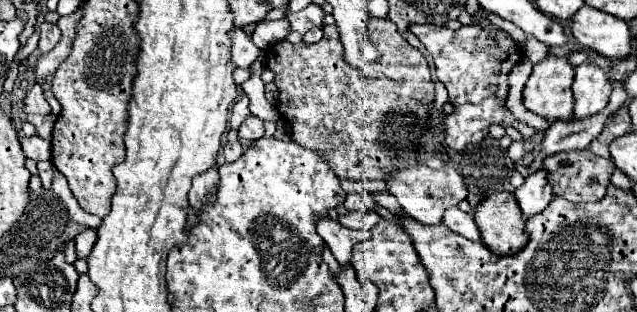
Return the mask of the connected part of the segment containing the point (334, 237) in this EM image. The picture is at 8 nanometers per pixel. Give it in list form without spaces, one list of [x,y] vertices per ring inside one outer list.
[[[321,217],[317,219],[317,233],[323,237],[323,241],[329,245],[331,253],[341,265],[349,265],[349,251],[353,249],[355,243],[369,239],[369,231],[357,231],[357,229],[347,229],[333,221],[331,217]]]

